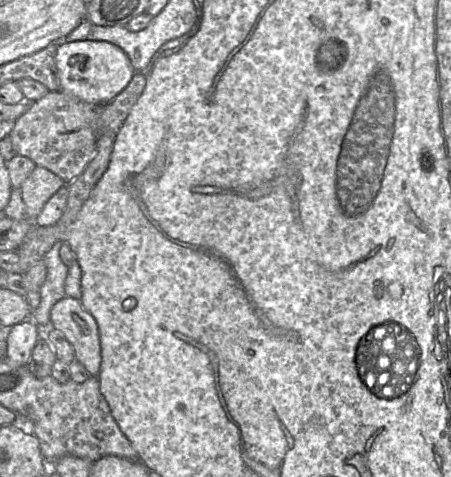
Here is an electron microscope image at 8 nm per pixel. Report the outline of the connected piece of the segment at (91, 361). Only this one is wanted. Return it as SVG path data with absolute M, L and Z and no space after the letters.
M65 296L51 309L50 328L64 334L74 350L75 358L97 377L101 366L101 347L98 326L80 300Z

